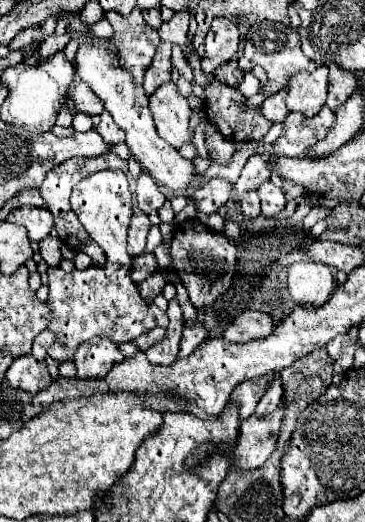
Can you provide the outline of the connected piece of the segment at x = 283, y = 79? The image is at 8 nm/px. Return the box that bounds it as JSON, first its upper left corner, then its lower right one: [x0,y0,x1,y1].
[239,21,317,95]

